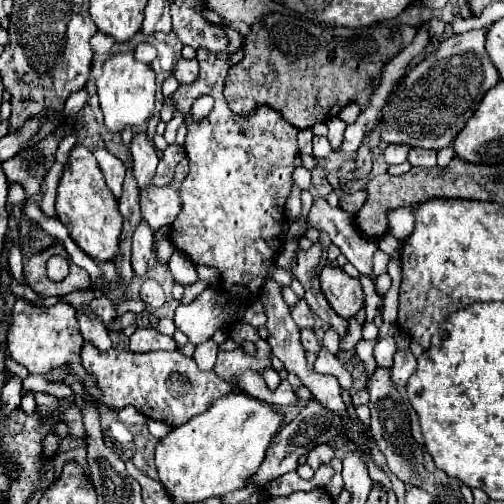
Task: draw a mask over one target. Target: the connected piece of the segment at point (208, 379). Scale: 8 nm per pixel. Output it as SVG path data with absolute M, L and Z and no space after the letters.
M86 342L82 348L82 366L88 374L94 374L102 392L100 402L104 406L118 412L132 404L146 418L162 420L172 428L188 422L196 414L202 414L216 398L234 390L232 382L220 378L214 370L200 370L194 358L184 356L180 350L136 354L124 348L110 348L108 352L98 352Z

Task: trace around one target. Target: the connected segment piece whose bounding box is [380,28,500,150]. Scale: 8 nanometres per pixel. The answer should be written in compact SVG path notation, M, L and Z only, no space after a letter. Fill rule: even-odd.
M486 28L452 34L442 40L432 54L410 68L384 110L380 138L386 144L406 144L432 150L450 146L468 118L476 112L484 94L500 80L498 68L492 64L484 42Z

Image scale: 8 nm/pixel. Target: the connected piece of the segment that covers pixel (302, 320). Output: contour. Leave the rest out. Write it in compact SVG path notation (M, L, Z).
M304 298L298 300L294 306L290 306L290 314L292 314L292 320L298 324L298 328L312 328L314 326L312 312L310 312Z

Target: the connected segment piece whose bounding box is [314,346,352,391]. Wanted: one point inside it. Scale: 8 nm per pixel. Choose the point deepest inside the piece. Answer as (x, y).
(326, 362)

